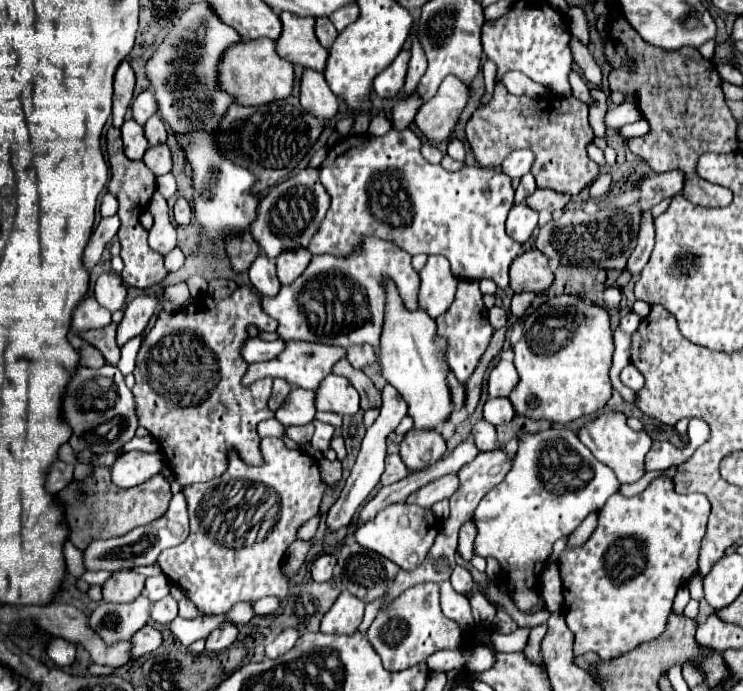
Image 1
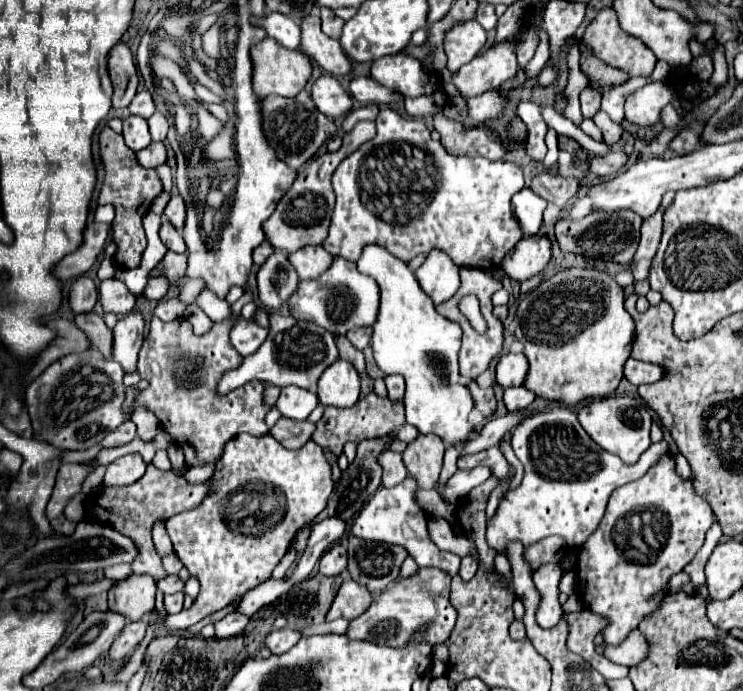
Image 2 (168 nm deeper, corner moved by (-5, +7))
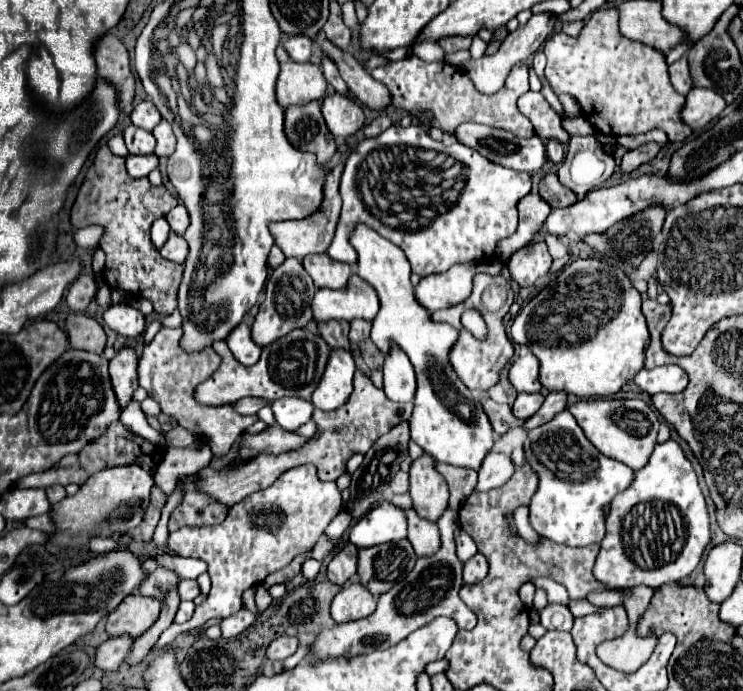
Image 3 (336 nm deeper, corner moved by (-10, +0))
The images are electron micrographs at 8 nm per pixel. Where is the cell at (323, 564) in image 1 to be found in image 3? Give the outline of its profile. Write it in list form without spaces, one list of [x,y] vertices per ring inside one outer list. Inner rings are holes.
[[[345,544],[329,562],[327,566],[327,578],[333,584],[345,584],[357,570],[357,546]]]

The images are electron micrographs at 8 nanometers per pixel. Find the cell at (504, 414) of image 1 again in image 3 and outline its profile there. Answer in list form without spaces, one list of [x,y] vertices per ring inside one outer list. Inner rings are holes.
[[[525,392],[519,394],[515,404],[513,404],[513,416],[519,418],[519,420],[527,420],[529,416],[533,416],[541,408],[543,400],[545,400],[545,396],[541,392],[537,392],[537,394],[525,394]]]

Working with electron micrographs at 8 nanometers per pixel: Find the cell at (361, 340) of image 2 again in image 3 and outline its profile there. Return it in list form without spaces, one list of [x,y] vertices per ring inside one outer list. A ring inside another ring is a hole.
[[[355,320],[355,322],[351,322],[351,332],[349,332],[351,344],[359,344],[359,342],[367,340],[369,332],[371,332],[371,322],[367,322],[367,320]]]

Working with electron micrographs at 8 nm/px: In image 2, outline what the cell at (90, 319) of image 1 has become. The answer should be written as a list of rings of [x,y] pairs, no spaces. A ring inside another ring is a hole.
[[[78,277],[68,291],[68,303],[74,313],[90,313],[98,303],[94,281],[90,277]]]

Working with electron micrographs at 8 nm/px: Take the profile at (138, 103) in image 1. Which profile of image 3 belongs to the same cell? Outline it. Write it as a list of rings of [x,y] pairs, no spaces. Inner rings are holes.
[[[143,100],[131,112],[131,122],[143,130],[153,130],[161,122],[161,114],[151,100]]]

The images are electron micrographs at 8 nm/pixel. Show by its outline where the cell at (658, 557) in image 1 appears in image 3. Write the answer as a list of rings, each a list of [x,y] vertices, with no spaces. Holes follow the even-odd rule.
[[[667,440],[655,446],[649,464],[643,470],[635,472],[635,482],[611,502],[607,516],[607,534],[601,542],[601,550],[593,566],[593,576],[609,590],[633,588],[641,584],[649,588],[659,588],[663,584],[671,584],[689,576],[701,562],[701,556],[709,542],[709,512],[705,496],[697,484],[695,470],[685,458],[681,446],[675,440]]]

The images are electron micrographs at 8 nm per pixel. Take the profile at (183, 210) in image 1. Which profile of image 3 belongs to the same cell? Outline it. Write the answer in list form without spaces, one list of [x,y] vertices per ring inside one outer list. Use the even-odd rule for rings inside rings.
[[[179,204],[179,206],[175,206],[167,216],[167,222],[169,222],[169,226],[171,226],[171,230],[175,232],[175,234],[185,234],[185,230],[187,230],[187,226],[189,226],[189,214],[187,214],[187,210],[185,210],[185,206],[183,204]]]

